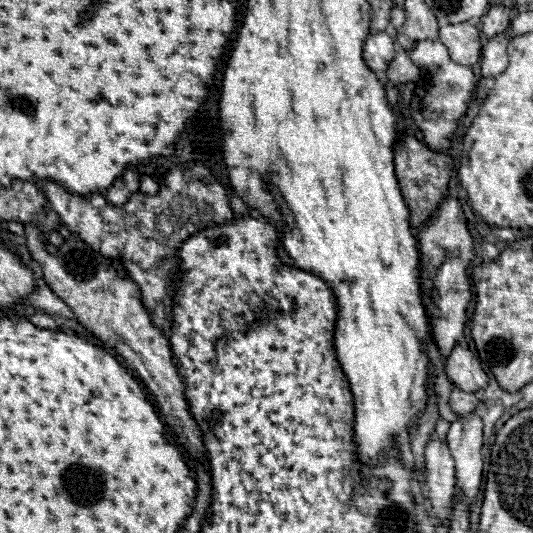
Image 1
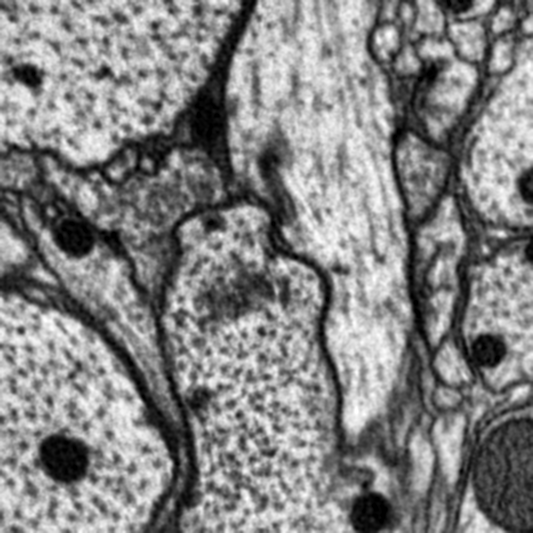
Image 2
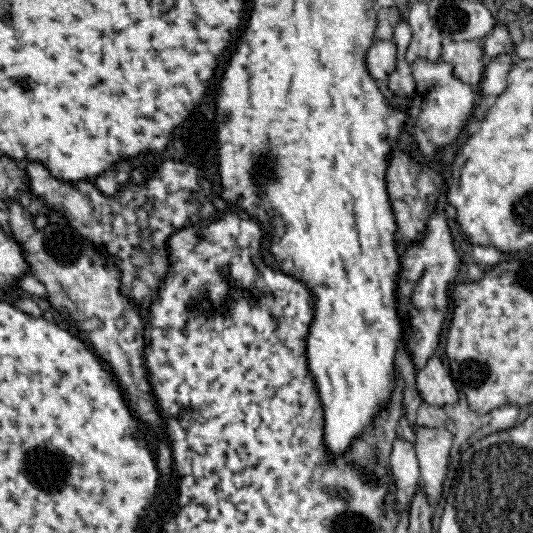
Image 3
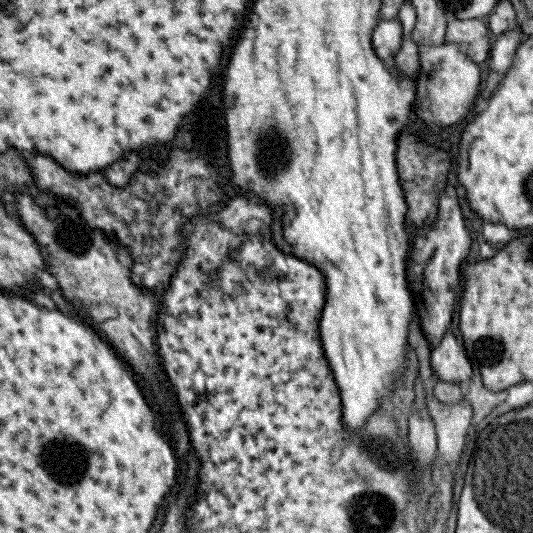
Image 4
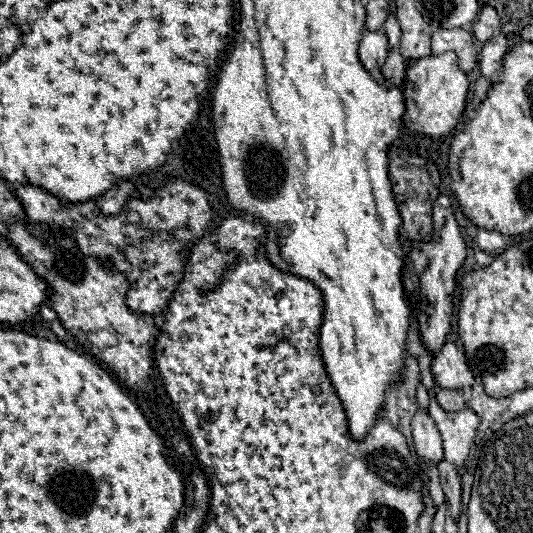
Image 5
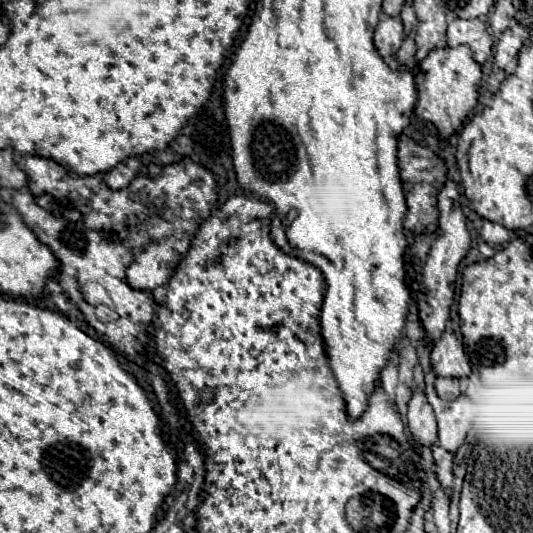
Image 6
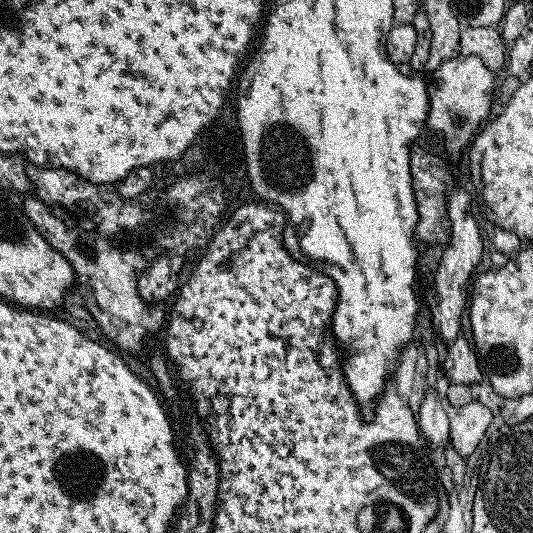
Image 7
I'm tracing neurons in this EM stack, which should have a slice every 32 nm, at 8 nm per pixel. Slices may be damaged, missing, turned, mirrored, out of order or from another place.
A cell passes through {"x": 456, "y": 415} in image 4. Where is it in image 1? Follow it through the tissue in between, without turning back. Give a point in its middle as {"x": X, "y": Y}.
{"x": 465, "y": 442}

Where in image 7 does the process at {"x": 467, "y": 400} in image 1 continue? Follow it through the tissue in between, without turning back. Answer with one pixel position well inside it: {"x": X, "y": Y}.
{"x": 458, "y": 395}

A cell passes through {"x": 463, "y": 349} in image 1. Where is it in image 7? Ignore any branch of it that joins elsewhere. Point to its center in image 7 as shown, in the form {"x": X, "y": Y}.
{"x": 461, "y": 366}

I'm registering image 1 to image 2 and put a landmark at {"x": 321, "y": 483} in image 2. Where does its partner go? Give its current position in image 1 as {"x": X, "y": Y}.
{"x": 342, "y": 494}

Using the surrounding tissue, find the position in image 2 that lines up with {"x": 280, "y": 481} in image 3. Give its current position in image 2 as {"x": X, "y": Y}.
{"x": 298, "y": 465}

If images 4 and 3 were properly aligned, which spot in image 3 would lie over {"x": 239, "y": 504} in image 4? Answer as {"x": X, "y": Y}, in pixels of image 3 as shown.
{"x": 220, "y": 518}

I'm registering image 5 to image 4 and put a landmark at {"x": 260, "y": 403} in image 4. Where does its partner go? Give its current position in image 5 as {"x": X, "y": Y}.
{"x": 264, "y": 422}

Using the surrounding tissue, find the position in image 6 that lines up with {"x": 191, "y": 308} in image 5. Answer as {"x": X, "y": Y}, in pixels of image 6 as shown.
{"x": 193, "y": 285}

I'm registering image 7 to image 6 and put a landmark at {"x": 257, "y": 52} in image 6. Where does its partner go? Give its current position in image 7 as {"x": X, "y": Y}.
{"x": 269, "y": 60}

